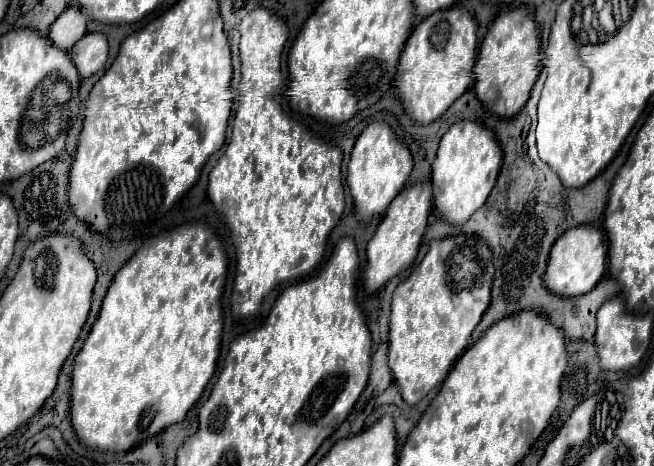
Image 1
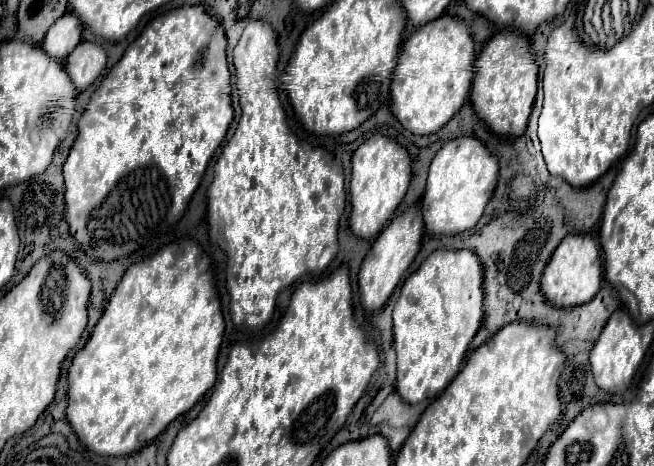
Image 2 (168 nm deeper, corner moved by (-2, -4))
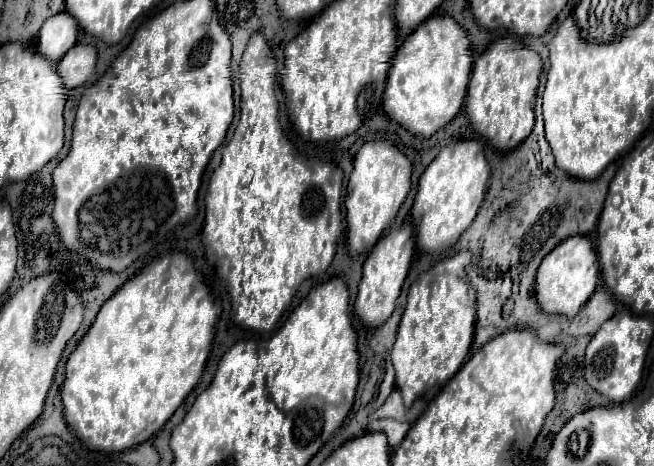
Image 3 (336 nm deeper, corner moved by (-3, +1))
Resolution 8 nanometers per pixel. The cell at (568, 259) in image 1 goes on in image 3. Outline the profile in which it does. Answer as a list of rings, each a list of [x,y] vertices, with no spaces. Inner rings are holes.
[[[574,235],[556,245],[540,263],[536,273],[536,299],[546,313],[558,313],[566,317],[574,317],[578,309],[590,299],[598,285],[600,269],[598,255],[592,247],[592,241],[584,235]]]

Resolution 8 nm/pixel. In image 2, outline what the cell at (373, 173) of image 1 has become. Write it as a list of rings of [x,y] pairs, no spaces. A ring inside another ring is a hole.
[[[375,134],[355,150],[351,164],[353,172],[349,184],[349,196],[351,196],[349,226],[355,236],[363,240],[375,240],[377,234],[385,228],[385,224],[393,218],[397,206],[407,194],[411,180],[411,160],[407,150],[401,148],[395,140]]]

